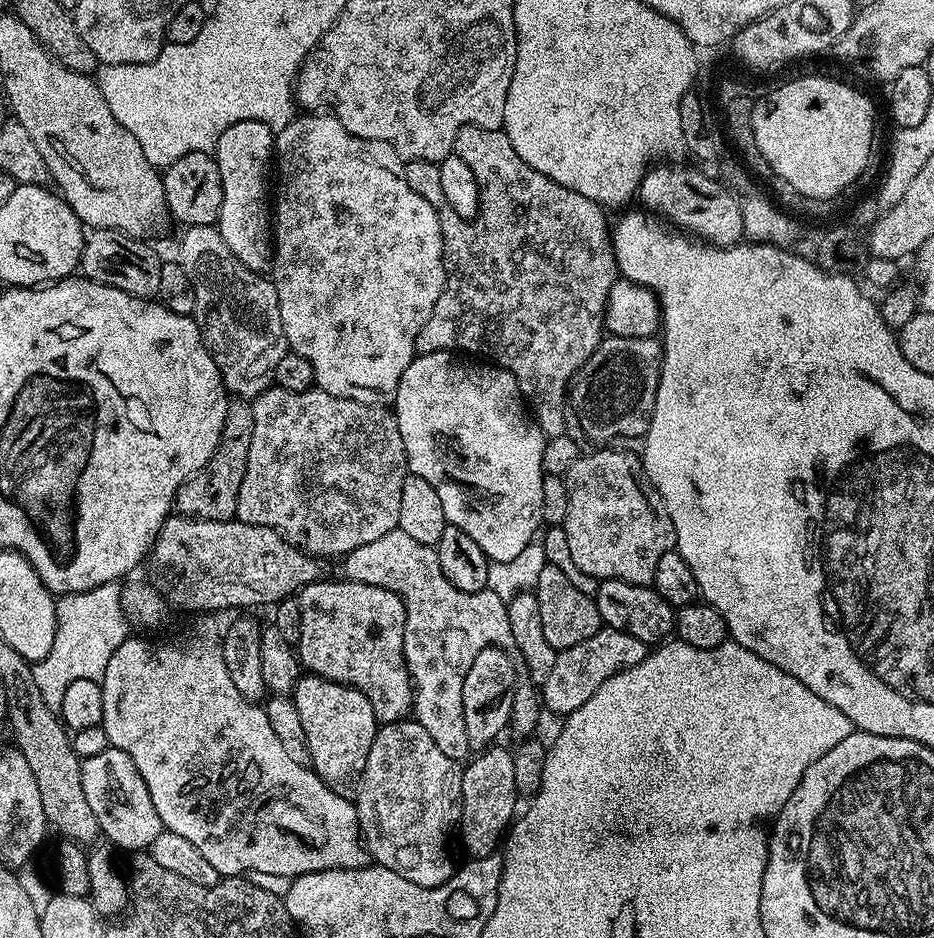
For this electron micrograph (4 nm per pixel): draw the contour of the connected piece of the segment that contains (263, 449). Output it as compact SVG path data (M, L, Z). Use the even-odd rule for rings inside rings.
M273 386L251 401L251 406L254 410L254 442L250 442L246 478L242 478L242 490L238 490L235 519L242 521L243 524L272 528L289 544L302 548L317 558L325 558L324 556L343 558L348 553L358 550L358 546L366 546L366 542L374 542L377 538L382 538L382 534L390 534L390 530L398 527L400 522L398 510L402 510L402 482L410 473L406 446L402 442L402 430L398 430L395 411L379 404L363 404L350 398L338 398L334 394L326 394L315 386L304 392Z

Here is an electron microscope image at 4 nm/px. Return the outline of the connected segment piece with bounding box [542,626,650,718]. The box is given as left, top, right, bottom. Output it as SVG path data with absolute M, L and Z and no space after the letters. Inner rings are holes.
M601 626L586 642L578 642L578 646L561 648L557 651L557 661L550 671L549 677L542 684L542 704L545 709L557 712L560 718L578 710L602 682L606 682L614 674L626 670L630 666L638 666L642 658L650 651L649 645L642 643L634 634Z

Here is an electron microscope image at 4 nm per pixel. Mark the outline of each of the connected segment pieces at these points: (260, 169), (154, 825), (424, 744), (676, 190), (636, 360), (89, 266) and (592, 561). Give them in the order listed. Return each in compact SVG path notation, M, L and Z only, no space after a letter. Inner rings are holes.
M234 122L222 130L214 149L218 174L222 174L220 236L230 246L234 258L251 272L268 274L274 255L274 216L270 211L268 171L274 168L274 134L262 122Z
M109 746L102 754L94 754L94 758L86 758L80 765L82 770L82 790L86 793L86 802L90 802L90 810L94 810L94 818L98 818L98 826L103 832L163 832L165 826L158 818L158 810L154 810L154 802L150 802L150 790L134 762L122 750Z
M414 718L395 720L392 724L380 724L376 729L376 737L370 746L370 758L366 758L366 770L364 771L364 784L360 788L360 794L354 803L358 822L360 823L360 835L364 841L364 847L368 849L368 855L379 867L386 870L394 870L394 874L402 874L406 882L414 882L418 886L437 888L447 882L454 871L454 863L448 857L448 831L457 827L460 818L460 803L462 802L462 774L464 769L461 761L456 761L447 752L445 745L437 740L435 736L426 734L426 730Z
M660 162L649 167L640 183L638 200L645 204L641 205L657 217L671 222L677 229L687 230L717 248L741 243L745 237L736 196L715 175L707 176L696 168L672 163L676 162Z
M609 335L600 341L594 354L580 367L568 389L571 415L592 440L616 442L619 436L643 437L647 433L654 402L658 398L660 367L664 349L659 339L622 338Z
M113 228L95 229L85 239L84 253L80 255L79 271L99 284L114 286L131 296L152 298L160 291L162 257L139 236L128 236Z
M604 446L601 448L604 448L601 452L592 452L589 456L588 453L582 454L578 458L578 462L574 462L574 466L570 466L570 470L563 476L566 482L566 494L570 498L570 506L566 510L566 518L562 525L566 534L566 542L570 546L570 551L574 554L575 564L582 570L582 574L590 574L598 581L621 580L631 584L651 585L656 579L658 558L662 558L662 554L673 551L676 542L674 522L670 522L670 514L666 514L666 502L662 502L658 490L650 483L647 474L644 472L643 459L637 453L635 456L632 452L619 452L616 446Z

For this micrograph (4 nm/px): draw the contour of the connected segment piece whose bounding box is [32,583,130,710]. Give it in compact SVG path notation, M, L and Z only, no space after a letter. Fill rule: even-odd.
M119 583L103 584L94 590L85 592L71 592L69 596L60 596L56 602L56 633L54 634L54 646L50 646L50 654L46 658L35 661L32 664L34 683L38 685L38 691L46 706L53 710L59 710L62 706L62 697L66 695L66 686L78 678L90 678L100 680L106 670L106 662L110 662L110 654L122 646L122 642L129 639L130 621L124 614L124 601L122 588Z

